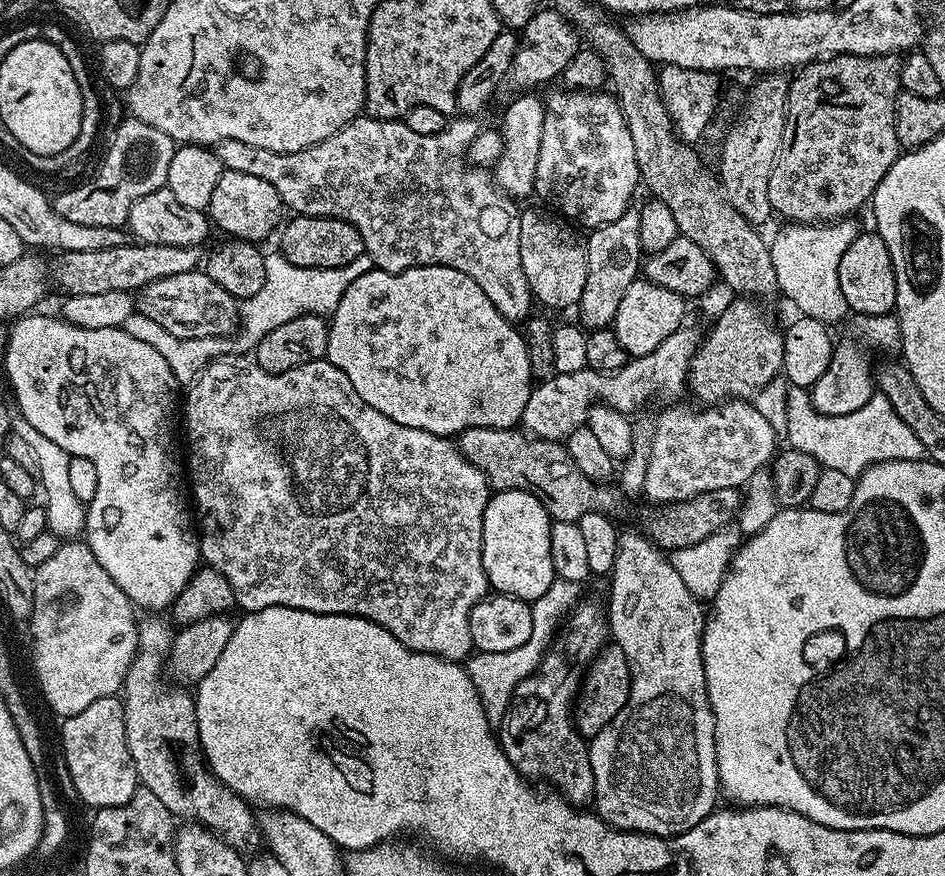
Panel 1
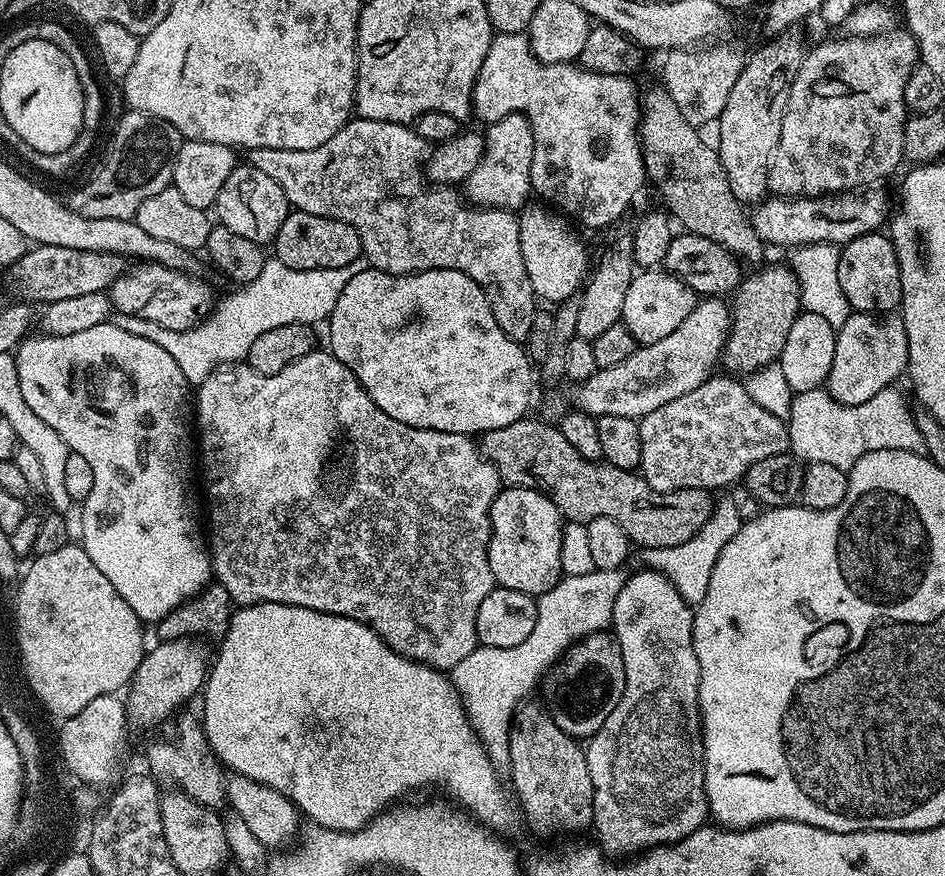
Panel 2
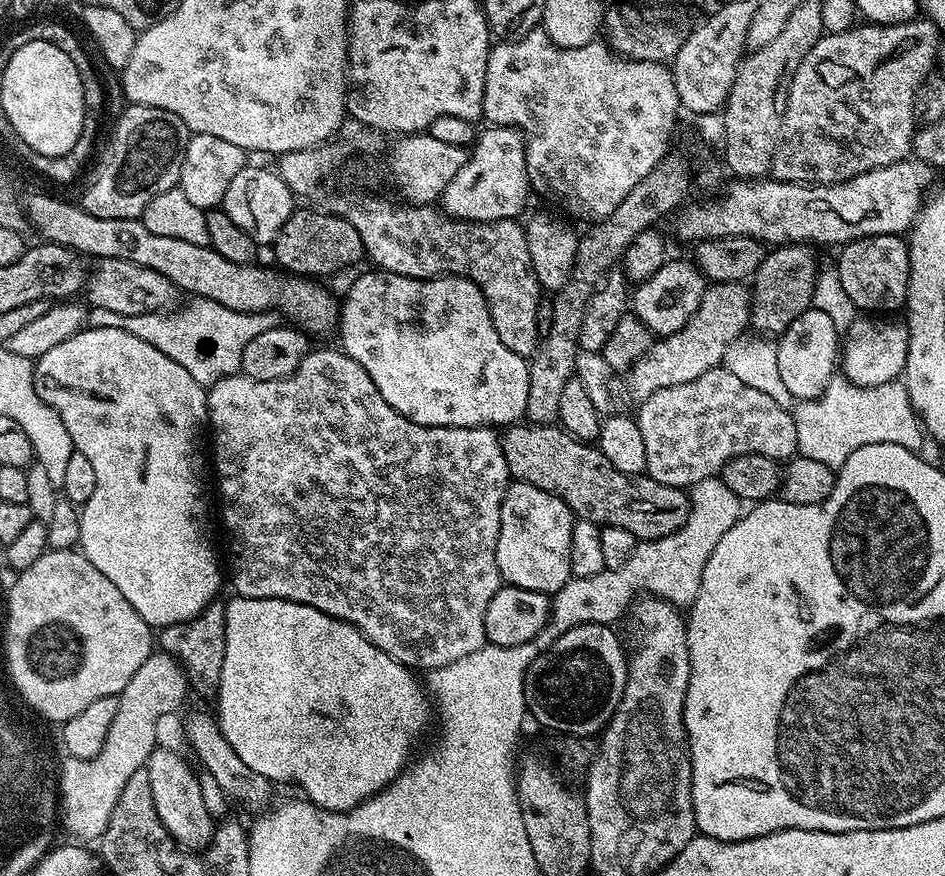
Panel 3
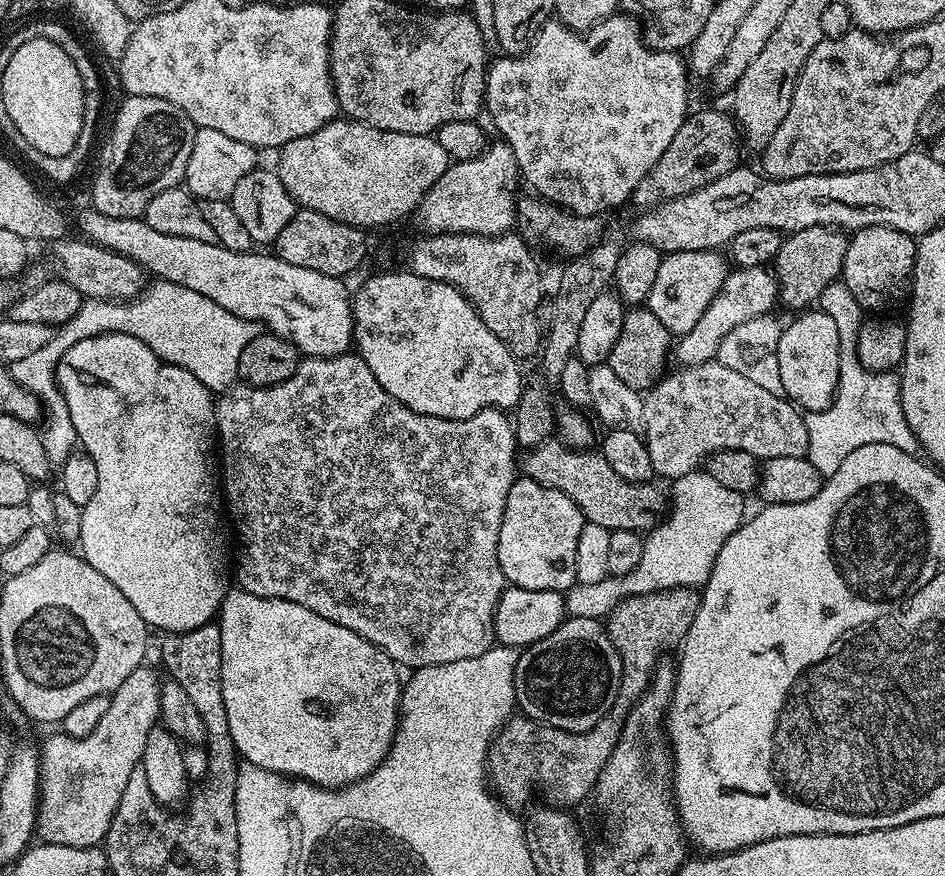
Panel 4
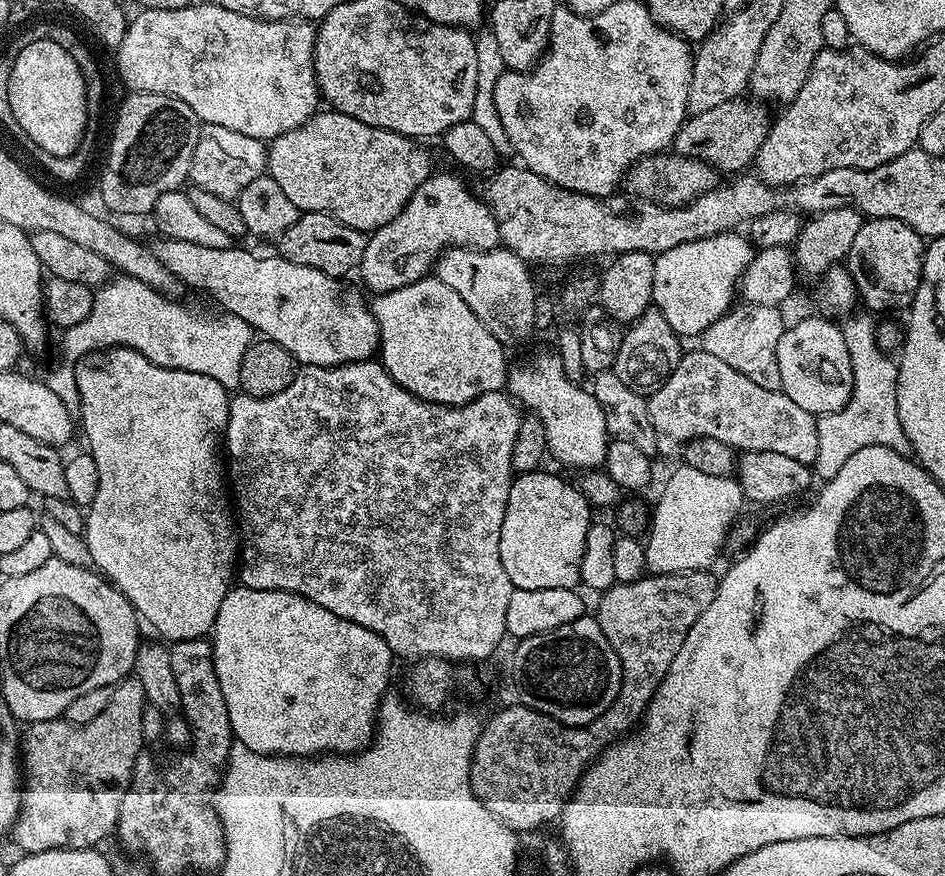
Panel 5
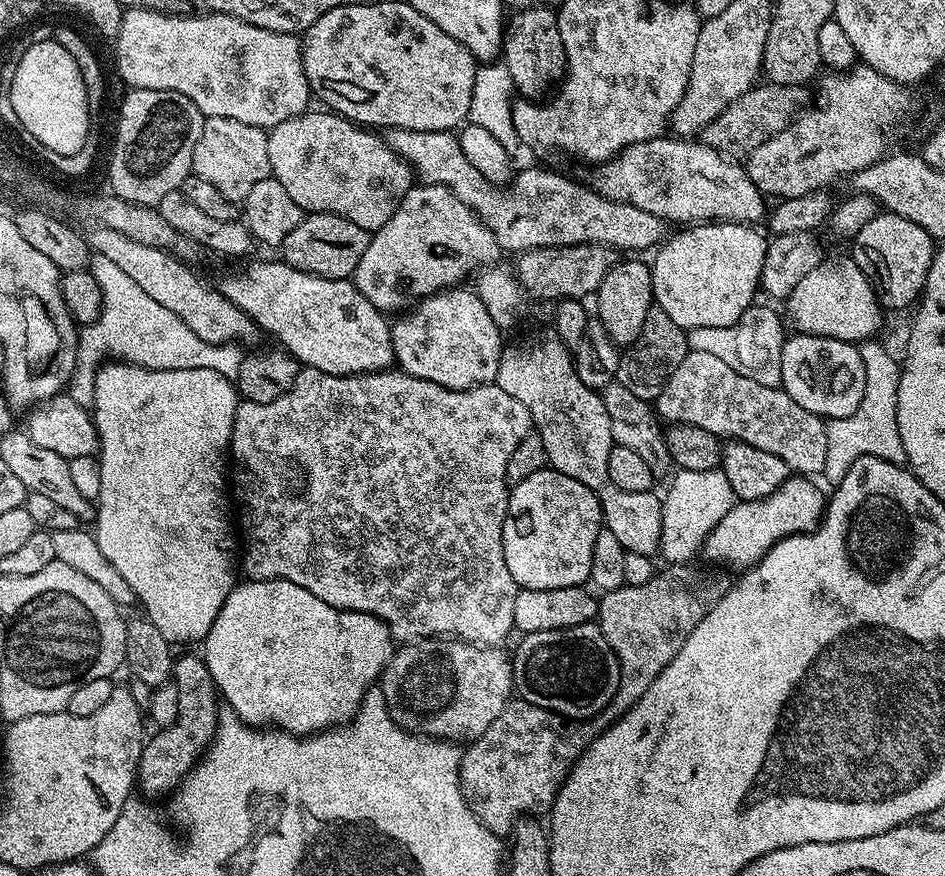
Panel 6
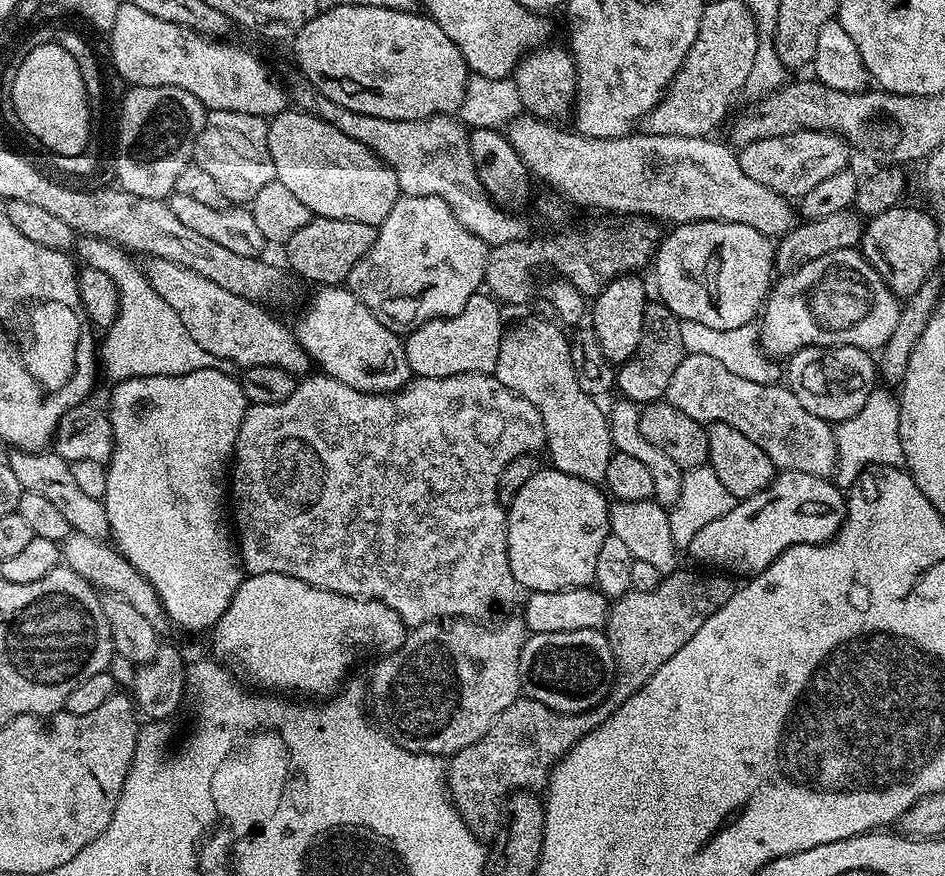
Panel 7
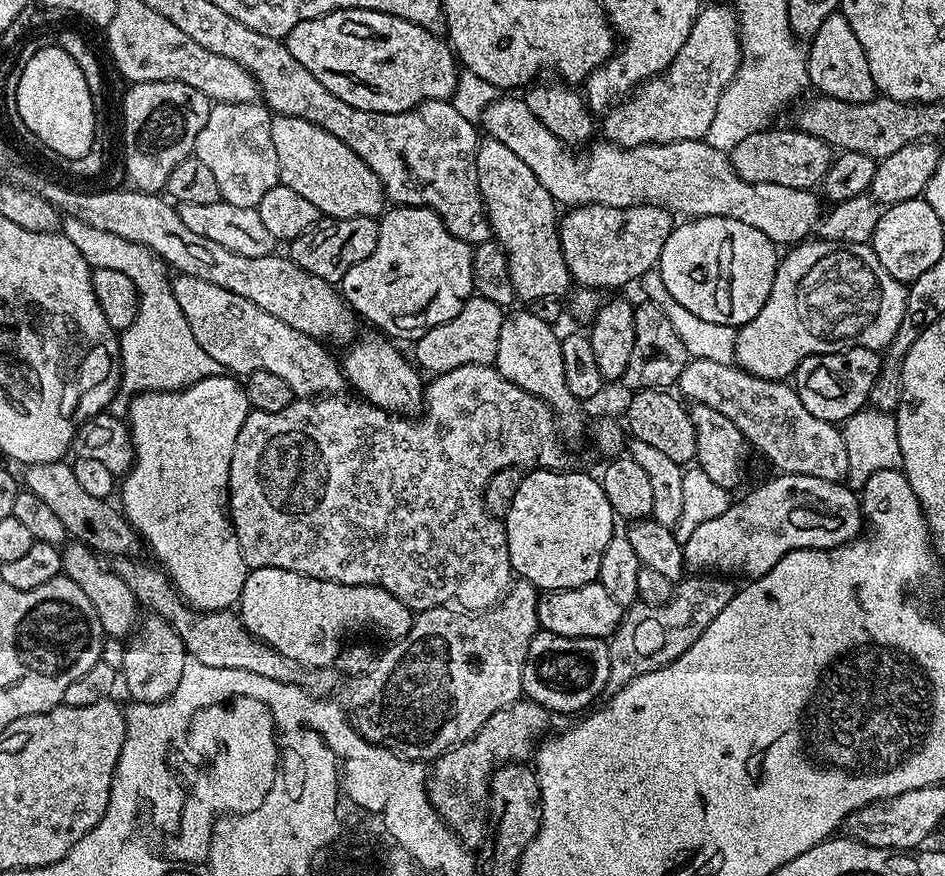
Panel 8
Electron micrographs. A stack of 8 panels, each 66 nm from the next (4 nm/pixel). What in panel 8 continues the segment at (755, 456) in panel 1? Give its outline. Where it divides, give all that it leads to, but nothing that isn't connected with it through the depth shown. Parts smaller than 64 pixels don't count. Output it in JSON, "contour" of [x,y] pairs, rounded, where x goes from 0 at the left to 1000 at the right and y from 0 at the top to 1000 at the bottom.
{"contour":[[[729,410],[728,417],[724,419],[720,428],[717,447],[725,458],[756,463],[756,468],[768,473],[768,477],[772,477],[772,482],[777,482],[777,486],[781,486],[781,491],[785,491],[788,503],[799,515],[801,511],[806,516],[819,533],[825,534],[821,537],[826,540],[843,539],[886,550],[892,549],[897,542],[897,523],[892,492],[879,479],[861,477],[861,473],[857,473],[857,468],[853,468],[853,463],[849,463],[849,454],[844,454],[841,442],[837,437],[829,434],[807,434],[804,429],[788,425],[778,414],[765,416],[750,411]]]}

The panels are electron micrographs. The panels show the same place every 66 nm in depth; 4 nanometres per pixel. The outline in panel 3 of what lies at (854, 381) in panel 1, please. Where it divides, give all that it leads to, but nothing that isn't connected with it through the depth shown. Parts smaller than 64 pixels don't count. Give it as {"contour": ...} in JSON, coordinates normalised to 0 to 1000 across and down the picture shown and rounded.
{"contour":[[[916,358],[907,362],[891,386],[891,425],[901,437],[914,443],[951,433],[962,408],[963,388],[964,373],[953,360]]]}

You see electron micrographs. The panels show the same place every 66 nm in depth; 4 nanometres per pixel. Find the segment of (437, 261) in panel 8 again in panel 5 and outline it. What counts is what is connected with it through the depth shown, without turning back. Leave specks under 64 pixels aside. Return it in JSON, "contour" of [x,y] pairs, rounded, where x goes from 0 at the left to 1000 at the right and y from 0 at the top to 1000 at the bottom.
{"contour":[[[461,194],[438,217],[417,253],[408,253],[408,258],[389,269],[379,315],[385,318],[384,328],[390,334],[421,331],[449,318],[466,291],[479,281],[508,283],[511,288],[530,282],[529,263],[523,244],[505,220],[503,224],[480,197]]]}

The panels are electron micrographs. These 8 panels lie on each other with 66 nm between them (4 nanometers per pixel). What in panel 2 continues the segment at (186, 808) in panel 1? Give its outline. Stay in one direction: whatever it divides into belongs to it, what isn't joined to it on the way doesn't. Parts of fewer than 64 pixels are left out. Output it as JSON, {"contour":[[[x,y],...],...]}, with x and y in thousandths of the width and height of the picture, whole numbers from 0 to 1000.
{"contour":[[[199,813],[196,817],[187,816],[186,832],[179,845],[165,845],[157,854],[157,877],[166,892],[175,890],[178,897],[188,897],[189,903],[197,905],[205,916],[218,922],[232,924],[232,918],[238,917],[238,885],[235,874],[229,866],[226,855],[220,850],[216,829],[211,816]]]}

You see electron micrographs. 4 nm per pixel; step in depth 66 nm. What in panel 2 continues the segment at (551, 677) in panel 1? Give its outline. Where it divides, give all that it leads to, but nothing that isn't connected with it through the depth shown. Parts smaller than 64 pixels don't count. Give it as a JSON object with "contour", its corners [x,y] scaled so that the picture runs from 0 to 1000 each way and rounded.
{"contour":[[[551,803],[547,808],[540,838],[540,870],[535,881],[542,885],[545,917],[548,922],[550,917],[560,943],[571,954],[625,946],[629,893],[624,893],[624,874],[620,874],[615,846],[592,831],[575,803],[559,803]]]}

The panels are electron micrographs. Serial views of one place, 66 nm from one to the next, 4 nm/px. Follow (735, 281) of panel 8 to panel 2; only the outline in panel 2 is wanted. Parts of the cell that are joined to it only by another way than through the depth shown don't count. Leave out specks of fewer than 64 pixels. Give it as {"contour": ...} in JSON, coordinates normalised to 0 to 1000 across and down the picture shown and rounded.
{"contour":[[[677,308],[662,331],[662,345],[658,345],[658,368],[667,377],[674,394],[691,393],[696,386],[705,386],[722,369],[726,358],[734,354],[739,336],[729,324],[711,315],[705,308]]]}

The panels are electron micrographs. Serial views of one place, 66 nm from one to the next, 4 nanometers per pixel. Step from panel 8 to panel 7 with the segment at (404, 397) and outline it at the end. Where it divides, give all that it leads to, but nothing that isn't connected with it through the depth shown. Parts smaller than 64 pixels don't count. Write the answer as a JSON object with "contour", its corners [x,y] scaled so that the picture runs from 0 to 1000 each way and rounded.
{"contour":[[[339,326],[311,369],[313,388],[340,426],[375,445],[421,447],[437,433],[428,388],[415,379],[366,326]]]}

